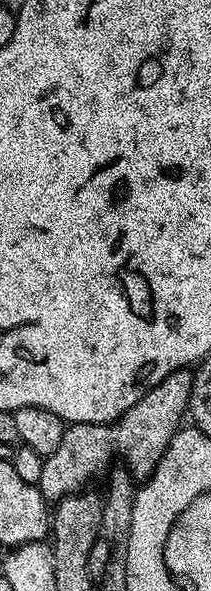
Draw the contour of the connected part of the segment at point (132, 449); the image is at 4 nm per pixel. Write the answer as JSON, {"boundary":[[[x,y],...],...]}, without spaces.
{"boundary":[[[185,368],[170,372],[134,408],[130,408],[117,422],[108,424],[72,424],[67,427],[55,452],[46,455],[42,464],[42,480],[39,488],[49,503],[56,504],[69,494],[83,491],[91,478],[109,469],[115,454],[121,454],[133,479],[146,480],[156,471],[172,437],[181,429],[183,418],[188,414],[188,401],[192,391],[193,371]]]}

